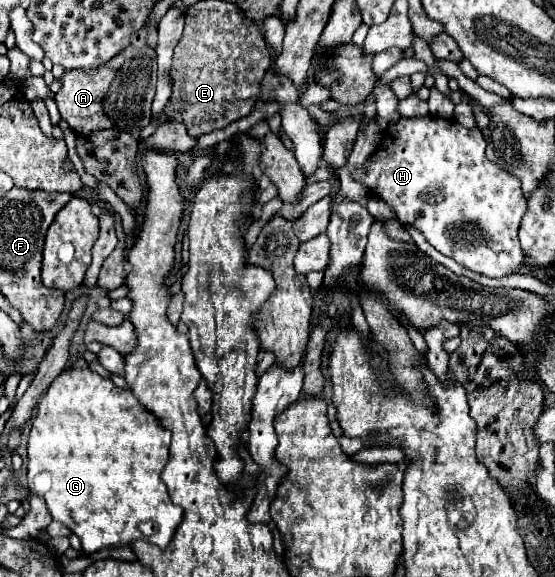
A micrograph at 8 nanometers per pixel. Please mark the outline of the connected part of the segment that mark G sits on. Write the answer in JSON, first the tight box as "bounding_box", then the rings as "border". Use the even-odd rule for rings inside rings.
{"bounding_box":[27,367,184,555],"border":[[[66,367],[44,393],[38,413],[32,421],[27,442],[27,484],[32,495],[40,495],[52,519],[66,525],[82,541],[82,551],[92,555],[104,547],[128,545],[134,539],[144,539],[148,543],[166,549],[174,529],[180,525],[184,509],[170,501],[168,489],[160,479],[160,473],[168,461],[170,431],[160,427],[150,413],[142,409],[138,399],[120,387],[116,387],[108,377],[100,377],[88,367]],[[154,521],[158,533],[144,537],[138,531],[138,523]]]}

